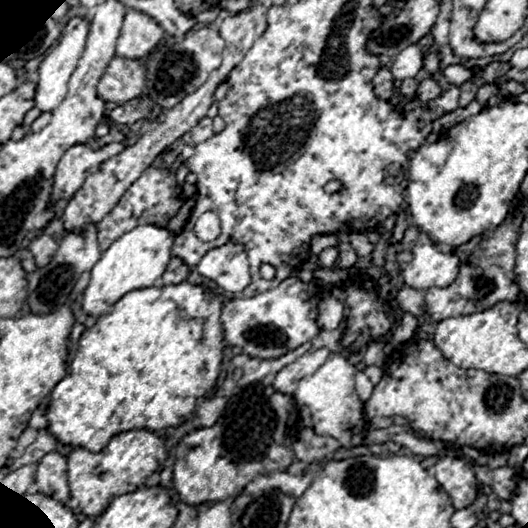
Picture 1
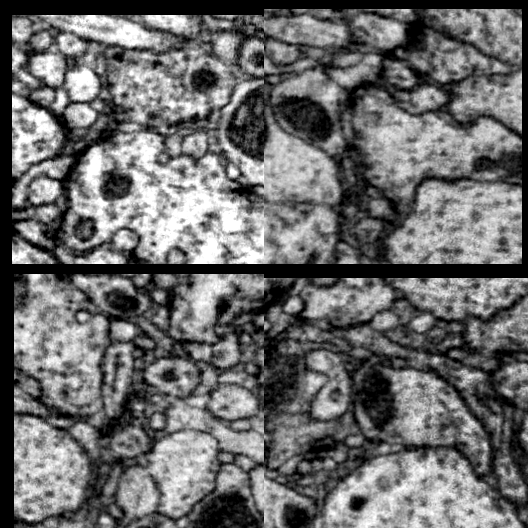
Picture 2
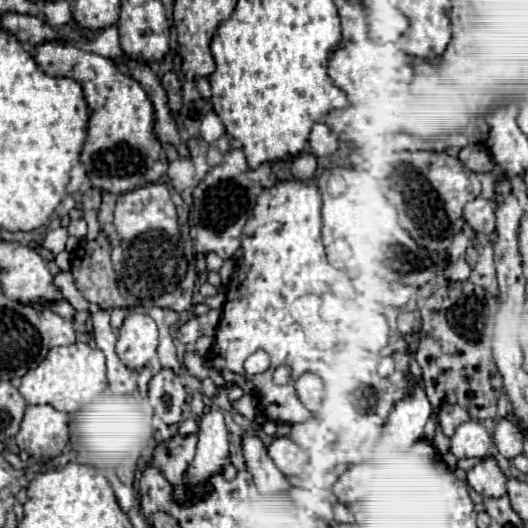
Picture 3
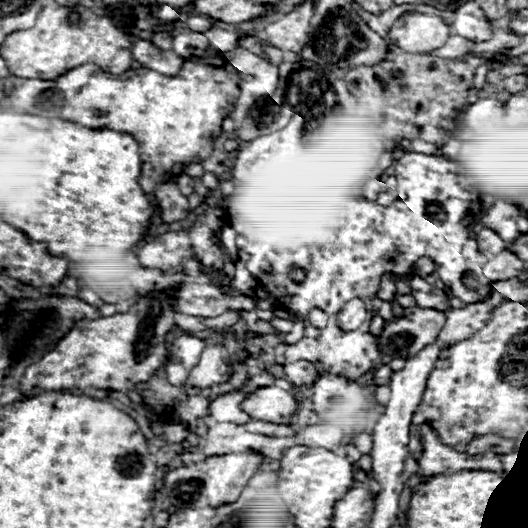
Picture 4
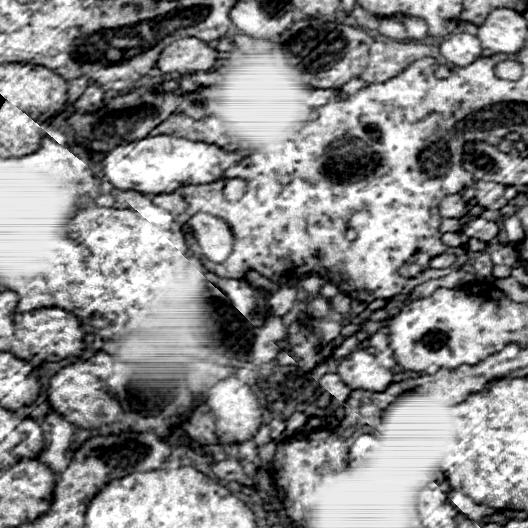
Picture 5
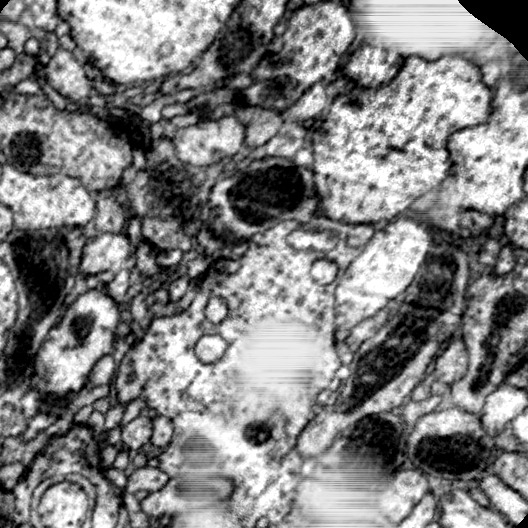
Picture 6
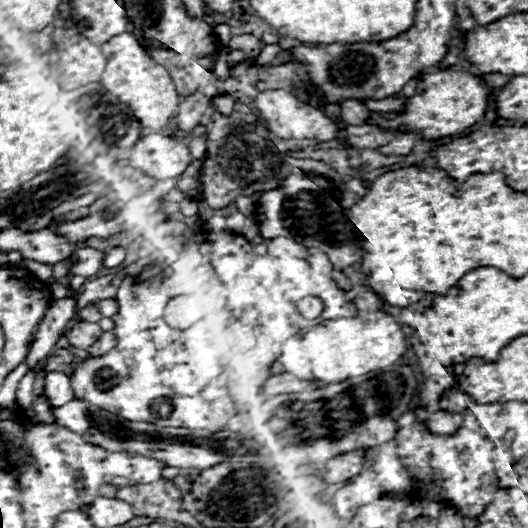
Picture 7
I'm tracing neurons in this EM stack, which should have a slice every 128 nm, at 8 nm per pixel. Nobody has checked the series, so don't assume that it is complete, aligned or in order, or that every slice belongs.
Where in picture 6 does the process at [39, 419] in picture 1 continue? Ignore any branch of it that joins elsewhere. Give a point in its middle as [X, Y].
[491, 72]

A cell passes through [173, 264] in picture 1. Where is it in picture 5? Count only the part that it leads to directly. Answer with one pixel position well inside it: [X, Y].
[174, 203]

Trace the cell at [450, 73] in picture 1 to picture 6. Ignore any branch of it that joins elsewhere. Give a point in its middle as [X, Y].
[116, 478]

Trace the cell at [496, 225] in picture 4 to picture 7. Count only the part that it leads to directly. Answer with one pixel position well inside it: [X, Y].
[57, 391]

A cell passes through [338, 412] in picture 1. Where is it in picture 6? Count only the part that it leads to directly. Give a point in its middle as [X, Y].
[204, 143]

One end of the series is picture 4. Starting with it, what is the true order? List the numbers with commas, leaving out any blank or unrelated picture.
4, 2, 3, 7, 6, 5, 1

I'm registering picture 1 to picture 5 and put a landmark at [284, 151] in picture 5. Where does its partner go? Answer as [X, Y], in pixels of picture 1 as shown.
[219, 166]

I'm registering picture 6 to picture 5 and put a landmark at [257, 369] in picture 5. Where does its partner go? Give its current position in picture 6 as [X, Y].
[209, 185]

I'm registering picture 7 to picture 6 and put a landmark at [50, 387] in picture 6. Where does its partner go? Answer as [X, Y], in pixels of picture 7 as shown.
[35, 243]

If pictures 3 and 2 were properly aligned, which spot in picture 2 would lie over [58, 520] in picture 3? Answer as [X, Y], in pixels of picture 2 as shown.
[41, 490]

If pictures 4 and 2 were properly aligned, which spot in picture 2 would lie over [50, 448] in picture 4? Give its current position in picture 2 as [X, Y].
[434, 506]

